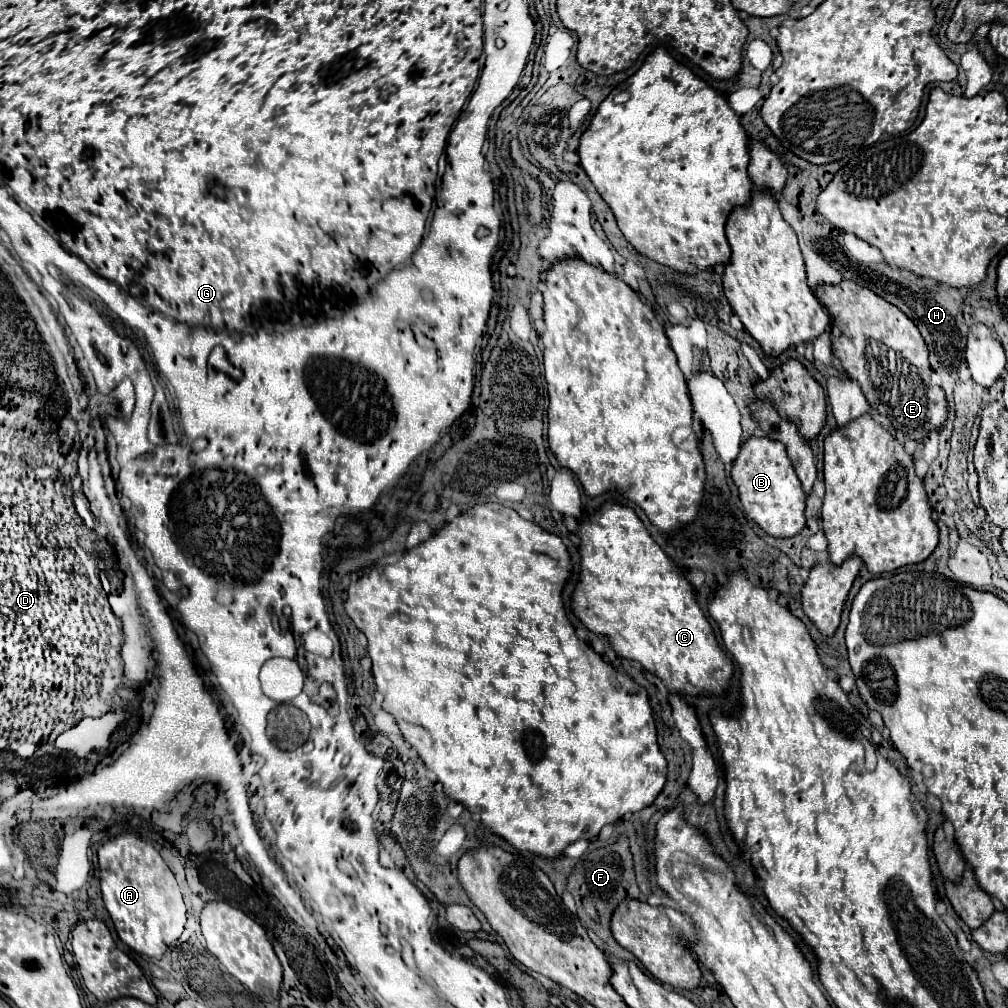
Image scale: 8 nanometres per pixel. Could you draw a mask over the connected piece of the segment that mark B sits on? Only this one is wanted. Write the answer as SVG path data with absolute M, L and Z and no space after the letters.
M750 437L732 465L732 479L738 487L740 503L746 515L772 537L792 537L802 531L806 523L806 495L802 483L786 455L780 441L768 437Z

